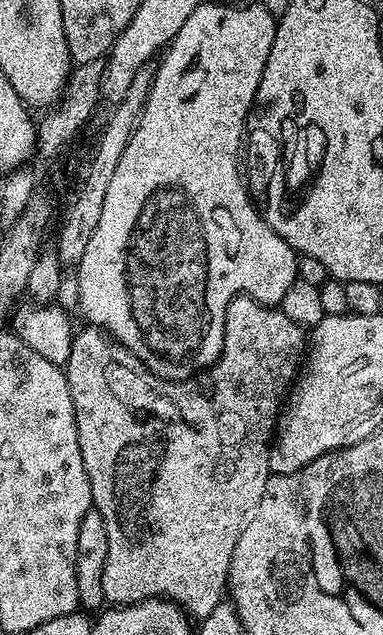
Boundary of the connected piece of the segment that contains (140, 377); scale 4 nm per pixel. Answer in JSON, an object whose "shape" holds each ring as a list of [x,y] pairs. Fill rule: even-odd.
{"shape":[[[246,295],[234,297],[229,303],[227,314],[225,315],[225,335],[223,336],[223,350],[219,356],[219,360],[211,364],[210,369],[197,373],[193,377],[188,377],[186,381],[167,381],[164,377],[159,377],[153,371],[149,371],[145,367],[145,363],[141,363],[141,359],[137,359],[137,355],[133,355],[125,348],[120,341],[115,340],[110,333],[98,327],[83,327],[83,330],[76,332],[71,338],[71,350],[69,351],[69,359],[65,366],[67,374],[67,382],[69,383],[69,395],[73,395],[73,411],[75,412],[75,422],[77,423],[77,439],[81,443],[81,459],[85,463],[85,475],[89,479],[89,487],[91,488],[91,504],[94,509],[101,511],[101,519],[105,519],[105,532],[109,535],[109,555],[105,555],[105,602],[112,606],[132,605],[138,601],[144,601],[150,597],[165,597],[169,601],[174,601],[180,605],[192,618],[201,619],[205,615],[209,615],[209,611],[213,611],[213,607],[217,607],[219,602],[224,600],[225,594],[228,592],[227,576],[229,575],[229,567],[233,559],[233,547],[237,547],[237,539],[241,535],[241,531],[247,525],[247,519],[254,513],[255,509],[261,503],[263,493],[265,491],[265,483],[272,471],[269,467],[269,446],[271,438],[275,432],[275,422],[281,412],[281,402],[286,398],[300,368],[301,362],[305,357],[305,329],[298,325],[293,319],[289,319],[279,307],[270,305],[262,305],[260,301],[255,301]]]}

